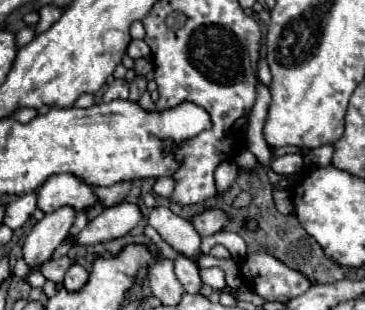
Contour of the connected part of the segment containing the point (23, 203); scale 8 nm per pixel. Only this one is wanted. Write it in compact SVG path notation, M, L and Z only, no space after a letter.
M26 193L22 197L18 197L16 201L6 205L6 217L4 217L4 225L8 225L10 229L18 229L26 223L26 219L34 213L36 209L36 193Z

